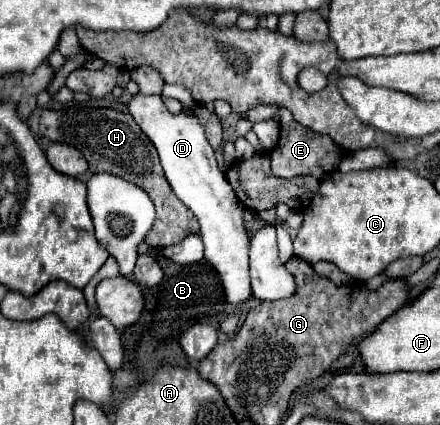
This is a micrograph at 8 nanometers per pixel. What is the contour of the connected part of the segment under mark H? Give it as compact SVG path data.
M69 106L63 110L43 110L39 130L45 138L51 142L63 142L69 146L77 146L85 160L89 162L89 170L95 172L109 172L115 176L121 176L123 180L139 186L149 194L149 198L155 204L155 224L145 236L145 244L151 248L167 248L189 234L199 232L199 222L195 214L173 194L155 146L147 136L141 132L141 128L135 124L133 116L127 112L119 112L113 108L89 108L89 106Z

